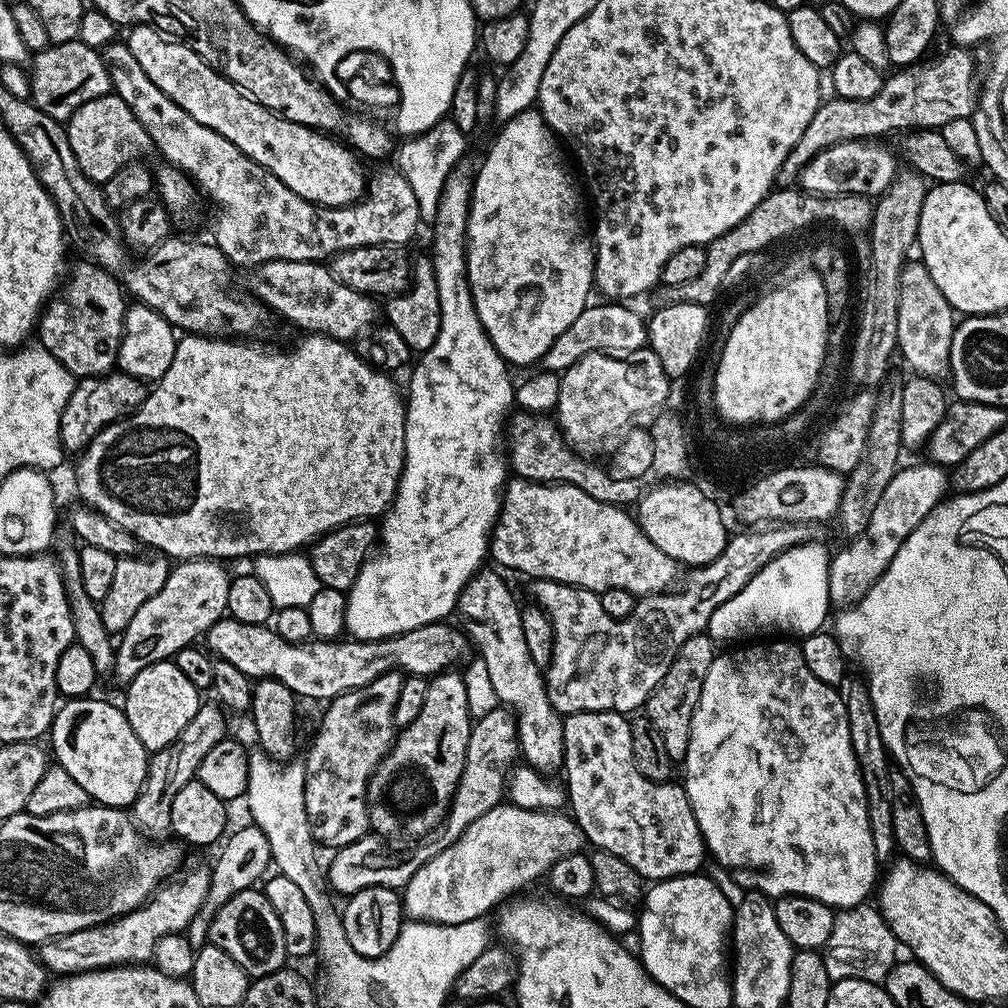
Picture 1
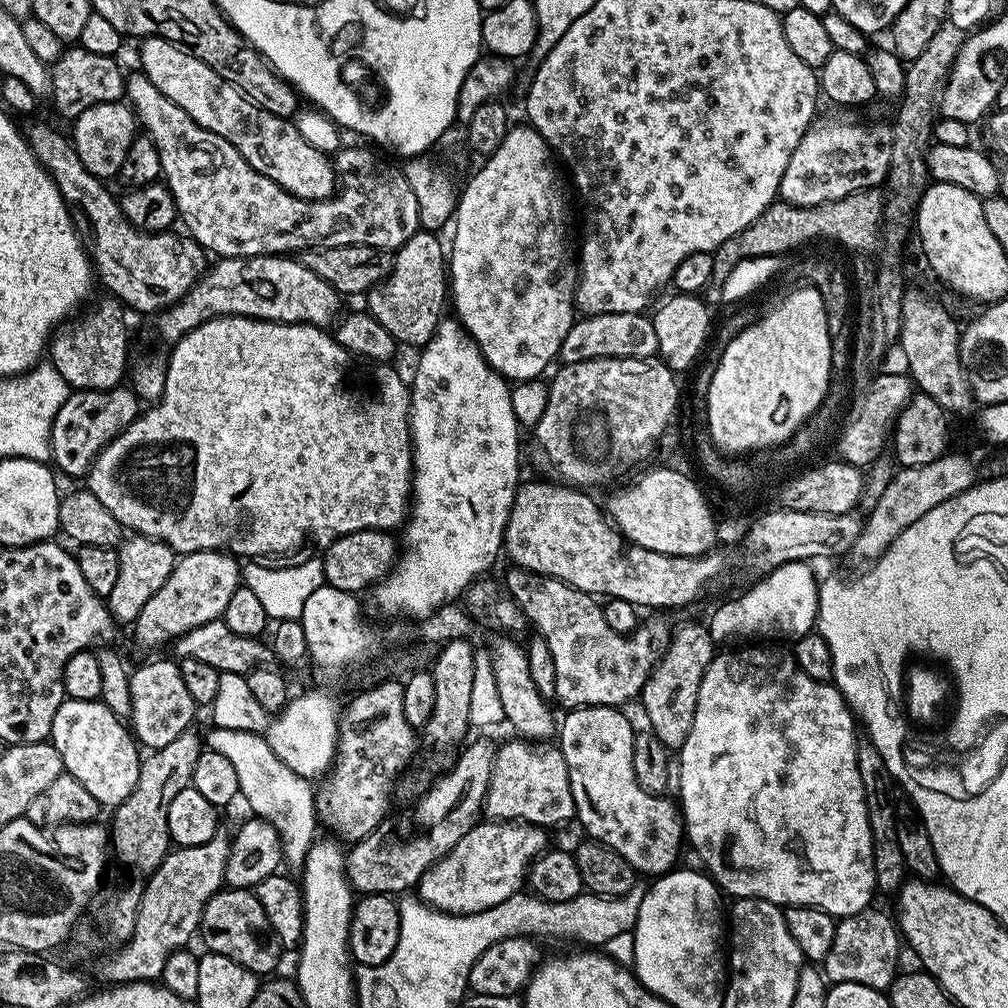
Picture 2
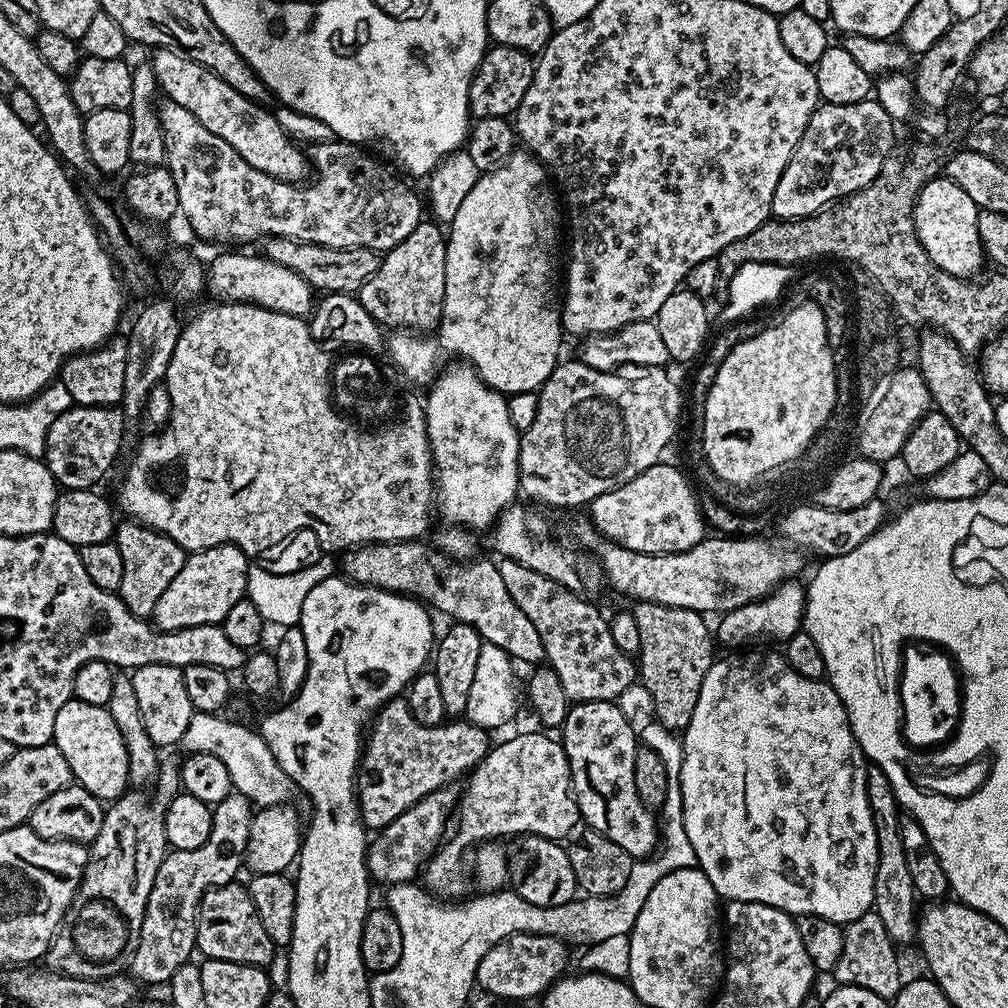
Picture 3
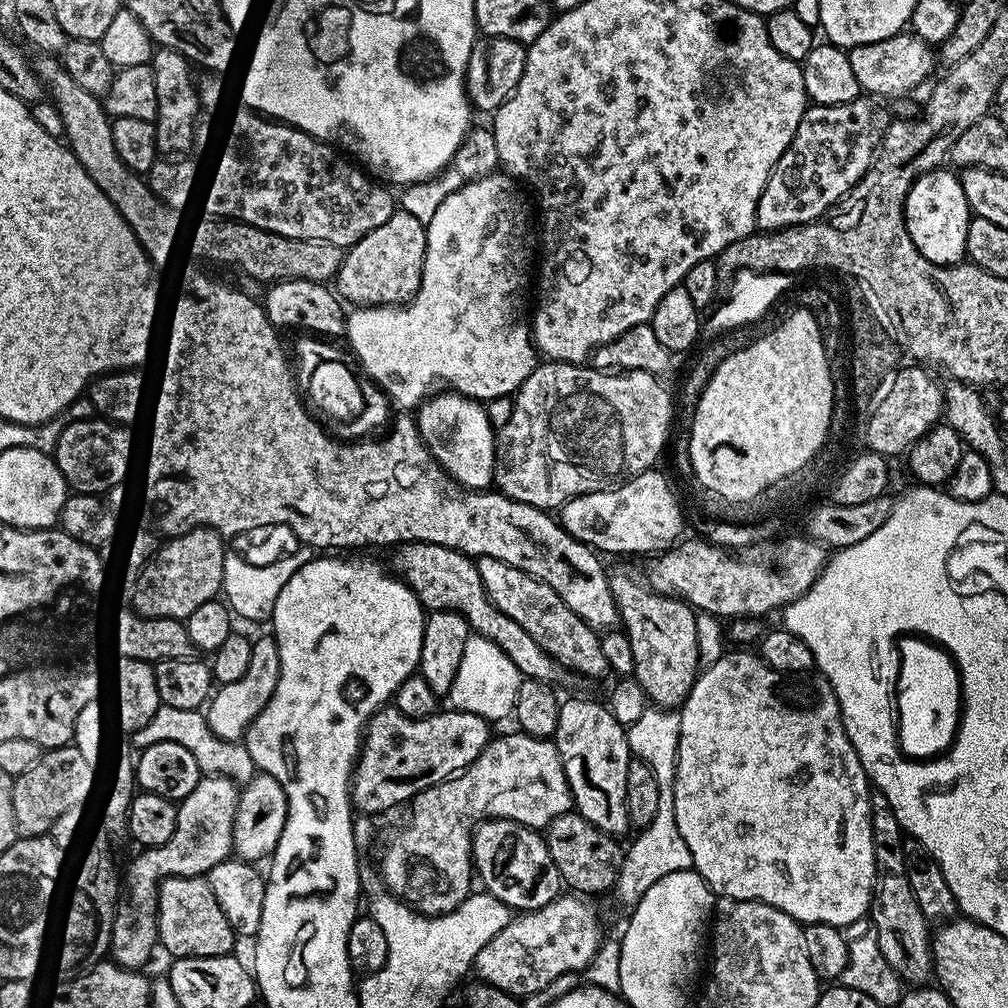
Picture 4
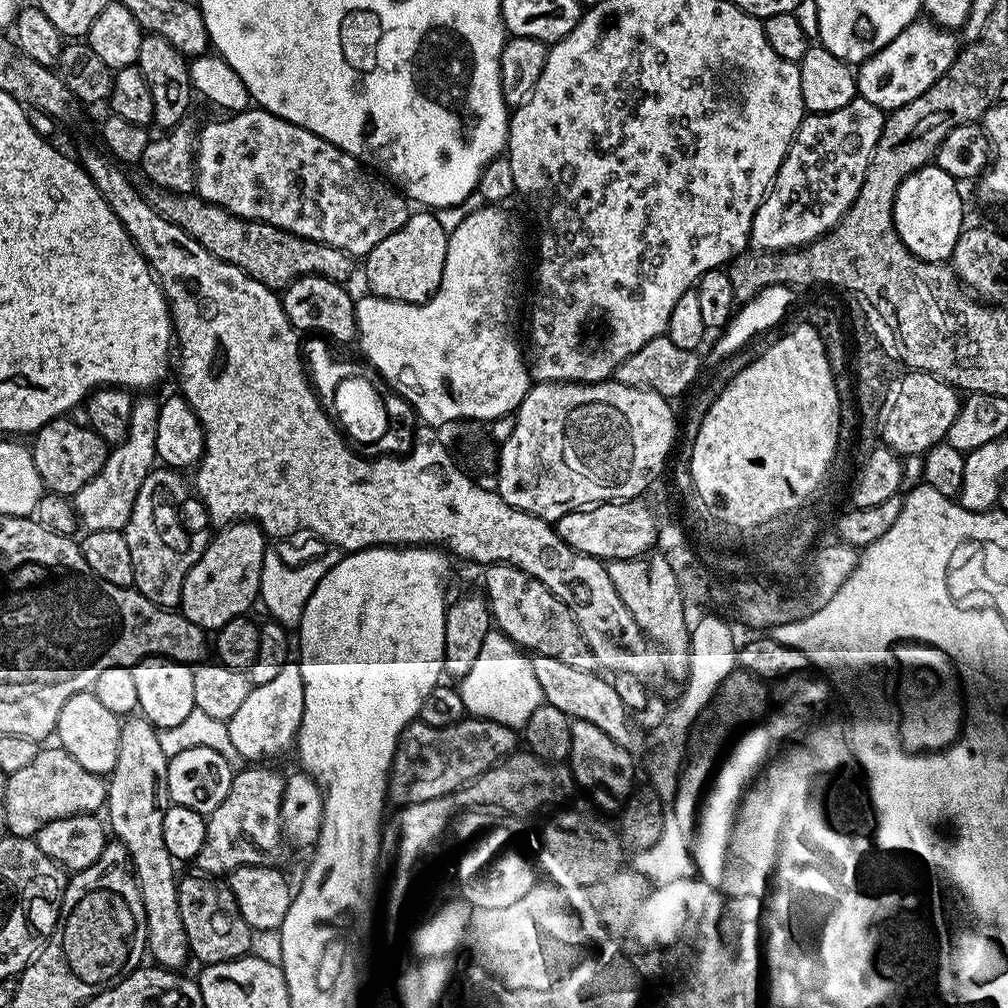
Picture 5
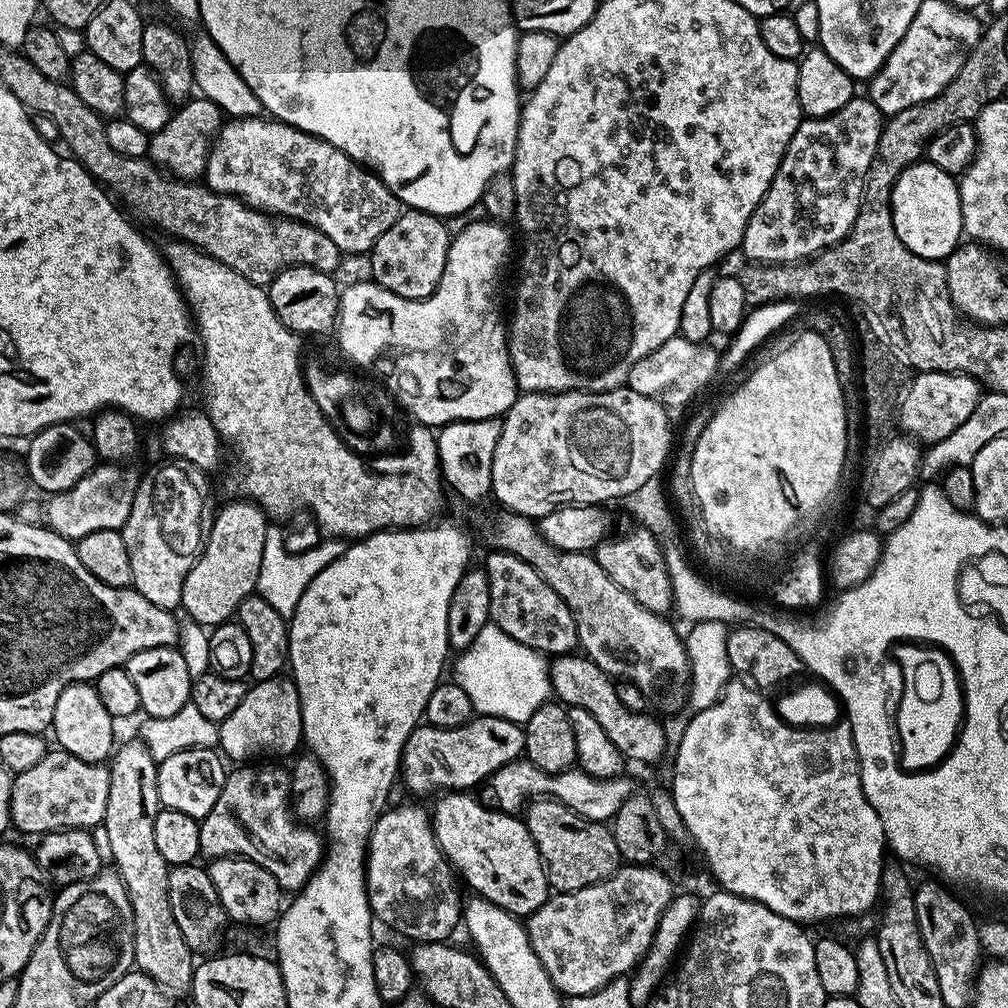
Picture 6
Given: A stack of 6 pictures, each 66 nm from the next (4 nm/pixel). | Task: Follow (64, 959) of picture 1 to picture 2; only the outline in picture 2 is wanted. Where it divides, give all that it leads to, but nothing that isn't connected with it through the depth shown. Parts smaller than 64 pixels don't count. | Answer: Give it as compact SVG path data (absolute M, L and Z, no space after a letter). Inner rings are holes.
M217 834L202 846L177 847L169 851L156 871L147 877L144 893L140 896L140 913L134 934L123 948L107 957L108 968L116 984L159 981L166 960L176 951L191 945L206 902L225 887L224 875L231 846L231 839L223 840L223 835Z

